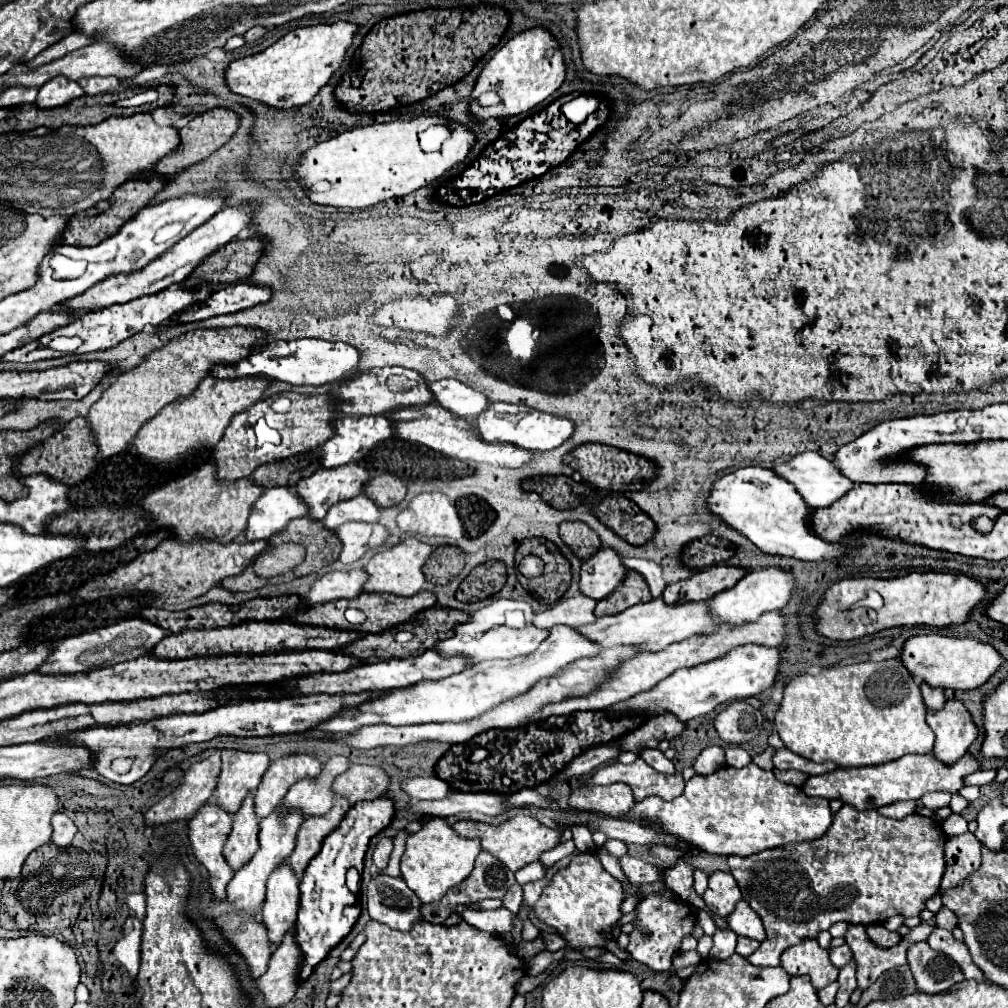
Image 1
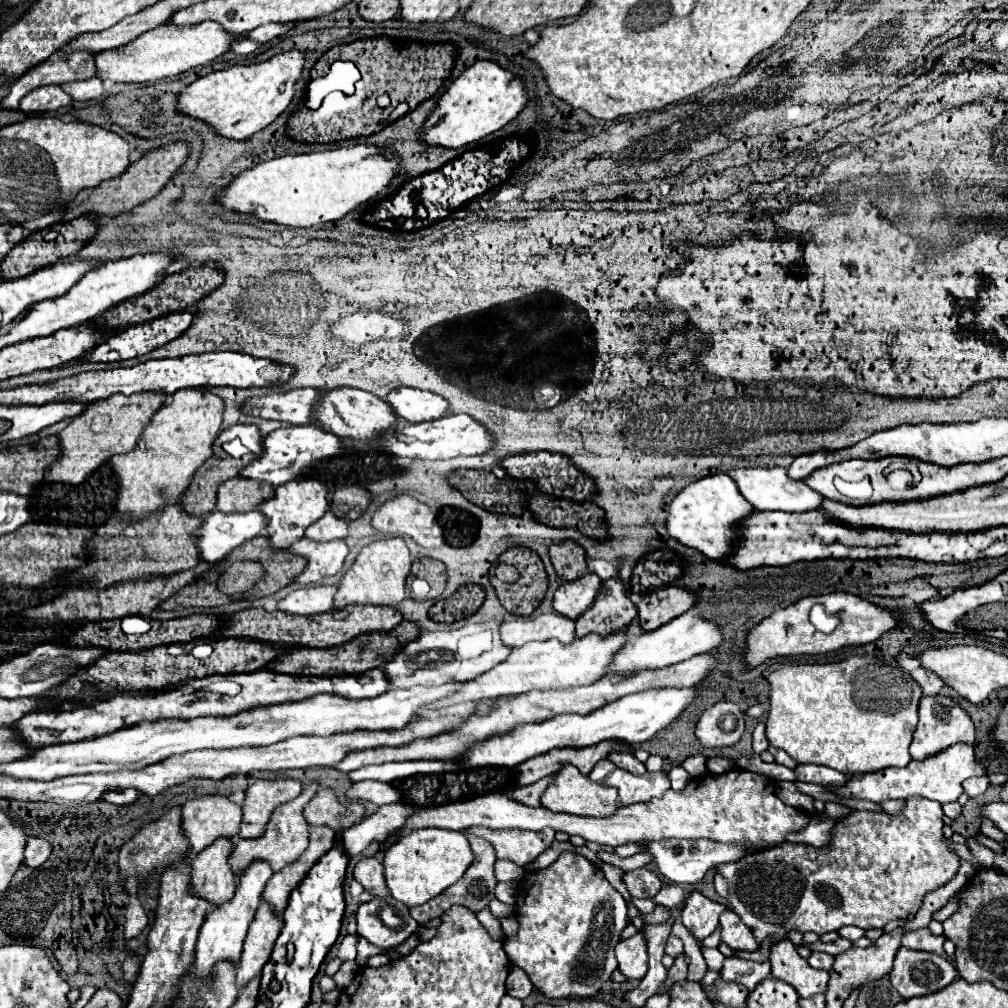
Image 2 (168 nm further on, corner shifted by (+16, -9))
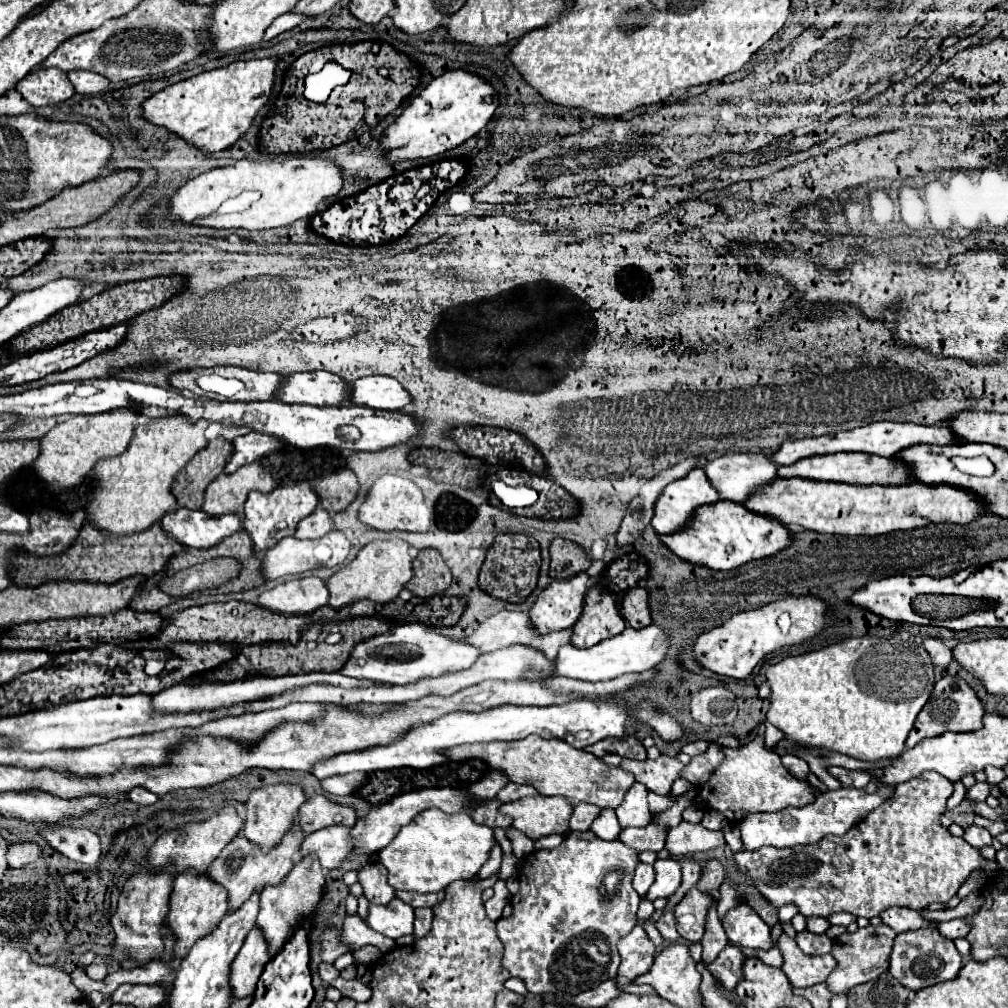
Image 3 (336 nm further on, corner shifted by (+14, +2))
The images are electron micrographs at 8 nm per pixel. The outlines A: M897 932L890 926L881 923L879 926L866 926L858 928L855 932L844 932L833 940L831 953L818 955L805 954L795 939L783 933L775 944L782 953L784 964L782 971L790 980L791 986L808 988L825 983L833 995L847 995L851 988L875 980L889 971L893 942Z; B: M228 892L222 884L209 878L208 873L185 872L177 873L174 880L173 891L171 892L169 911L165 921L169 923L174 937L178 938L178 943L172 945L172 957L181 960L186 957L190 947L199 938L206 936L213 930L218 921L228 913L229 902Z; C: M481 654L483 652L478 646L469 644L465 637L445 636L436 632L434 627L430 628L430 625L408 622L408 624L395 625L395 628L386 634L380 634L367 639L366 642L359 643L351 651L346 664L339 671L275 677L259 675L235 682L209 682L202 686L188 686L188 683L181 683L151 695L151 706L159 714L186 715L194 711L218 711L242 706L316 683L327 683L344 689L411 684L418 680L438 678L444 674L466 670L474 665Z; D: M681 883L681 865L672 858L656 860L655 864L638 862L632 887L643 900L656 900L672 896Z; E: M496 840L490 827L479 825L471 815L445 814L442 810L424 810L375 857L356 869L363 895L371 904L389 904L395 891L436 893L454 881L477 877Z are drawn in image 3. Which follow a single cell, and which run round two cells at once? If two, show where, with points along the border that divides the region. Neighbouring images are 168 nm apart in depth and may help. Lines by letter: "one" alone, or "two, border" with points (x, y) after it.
A: two, border (831, 953), (836, 962), (834, 969), (824, 980), (825, 982)
B: one
C: two, border (339, 672), (352, 677), (383, 681), (391, 684)
D: two, border (653, 865), (654, 879), (643, 897)
E: two, border (374, 857), (386, 868), (387, 883), (394, 891)

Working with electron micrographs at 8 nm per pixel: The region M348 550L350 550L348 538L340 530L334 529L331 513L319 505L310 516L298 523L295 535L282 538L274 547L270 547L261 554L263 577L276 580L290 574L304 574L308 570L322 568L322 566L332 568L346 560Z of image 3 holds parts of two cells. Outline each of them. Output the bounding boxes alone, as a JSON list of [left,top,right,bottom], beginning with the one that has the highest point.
[[295,505,334,540],[261,529,350,580]]

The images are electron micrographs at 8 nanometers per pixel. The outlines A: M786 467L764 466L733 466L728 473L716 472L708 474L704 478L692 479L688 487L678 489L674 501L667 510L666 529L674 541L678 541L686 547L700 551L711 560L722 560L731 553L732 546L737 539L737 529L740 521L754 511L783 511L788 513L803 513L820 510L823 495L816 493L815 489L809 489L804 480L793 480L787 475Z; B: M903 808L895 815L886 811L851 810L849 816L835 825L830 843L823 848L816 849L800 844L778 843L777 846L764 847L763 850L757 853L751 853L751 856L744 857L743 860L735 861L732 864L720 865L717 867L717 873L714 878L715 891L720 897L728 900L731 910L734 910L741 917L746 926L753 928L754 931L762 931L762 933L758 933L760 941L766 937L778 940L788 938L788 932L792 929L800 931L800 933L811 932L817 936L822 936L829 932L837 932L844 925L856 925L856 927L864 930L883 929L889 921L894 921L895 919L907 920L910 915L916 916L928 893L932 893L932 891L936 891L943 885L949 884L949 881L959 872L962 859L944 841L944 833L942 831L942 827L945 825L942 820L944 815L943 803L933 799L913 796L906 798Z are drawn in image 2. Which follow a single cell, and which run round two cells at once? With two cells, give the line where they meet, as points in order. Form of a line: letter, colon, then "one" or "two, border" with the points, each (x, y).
A: two, border (725, 474), (733, 480), (740, 495), (755, 510)
B: one

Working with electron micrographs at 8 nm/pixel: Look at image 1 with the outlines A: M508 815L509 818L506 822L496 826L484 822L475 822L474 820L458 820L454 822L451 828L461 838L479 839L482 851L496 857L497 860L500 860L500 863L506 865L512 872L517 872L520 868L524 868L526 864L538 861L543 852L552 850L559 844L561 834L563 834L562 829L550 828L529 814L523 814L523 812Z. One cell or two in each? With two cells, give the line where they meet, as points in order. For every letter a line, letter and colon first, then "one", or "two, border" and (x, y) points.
A: one

